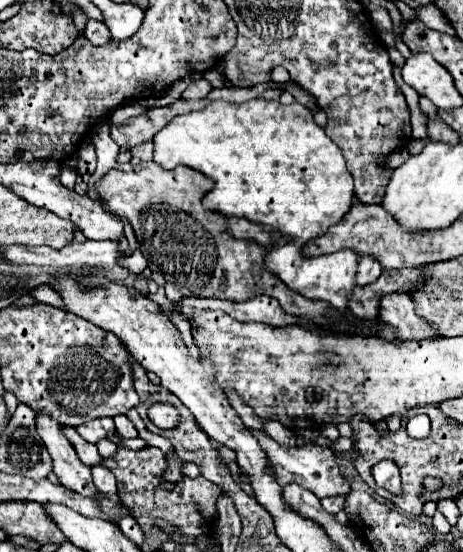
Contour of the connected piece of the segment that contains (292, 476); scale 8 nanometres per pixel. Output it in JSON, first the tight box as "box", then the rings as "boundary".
{"box":[254,432,352,500],"boundary":[[[254,432],[254,436],[262,444],[268,460],[272,462],[272,470],[274,470],[280,486],[296,482],[302,488],[314,492],[320,500],[326,496],[348,496],[350,494],[352,488],[350,488],[348,480],[340,474],[332,450],[326,450],[326,448],[314,446],[314,444],[304,444],[302,448],[298,448],[298,446],[296,448],[282,448],[274,440],[270,440],[268,436],[262,436],[262,432]]]}

